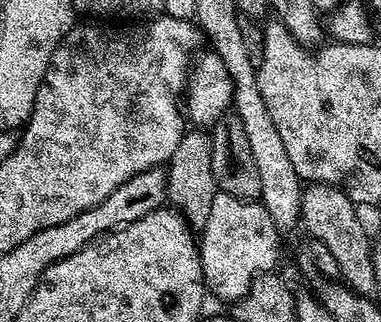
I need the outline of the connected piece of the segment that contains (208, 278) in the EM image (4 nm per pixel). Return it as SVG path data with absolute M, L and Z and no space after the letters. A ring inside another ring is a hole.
M217 191L214 205L210 205L210 217L198 239L205 288L220 299L241 299L259 275L277 270L280 238L281 232L270 221L270 213L266 213L263 203Z

